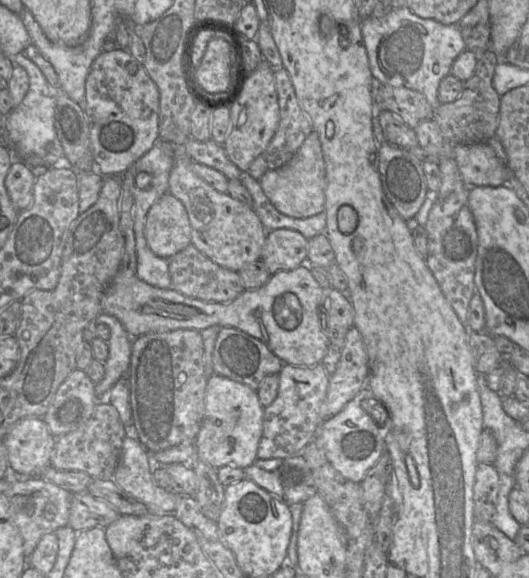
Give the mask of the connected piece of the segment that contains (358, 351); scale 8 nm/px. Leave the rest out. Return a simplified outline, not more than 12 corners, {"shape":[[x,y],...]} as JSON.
{"shape":[[353,326],[320,408],[338,414],[368,376],[365,344]]}

